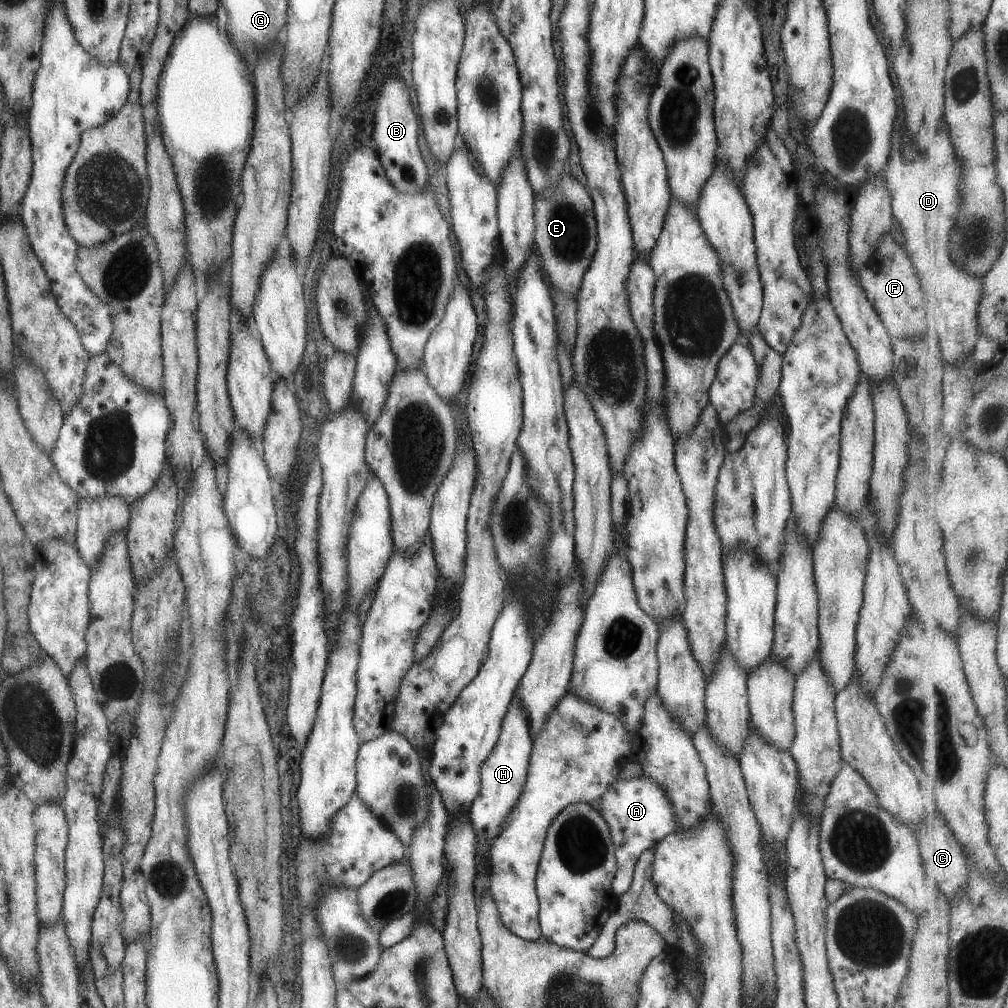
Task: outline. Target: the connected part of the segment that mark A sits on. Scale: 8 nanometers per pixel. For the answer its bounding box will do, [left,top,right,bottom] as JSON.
[599,774,676,896]

